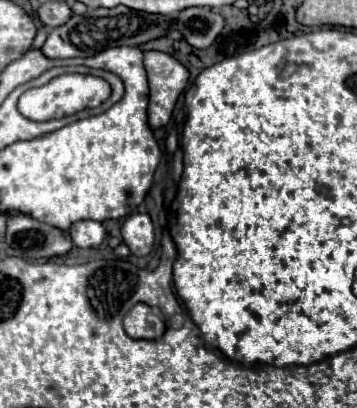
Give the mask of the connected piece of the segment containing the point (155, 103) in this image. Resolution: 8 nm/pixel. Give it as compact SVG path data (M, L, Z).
M157 50L145 52L143 58L149 78L149 126L153 130L166 126L171 119L175 102L189 82L189 70L173 56Z

